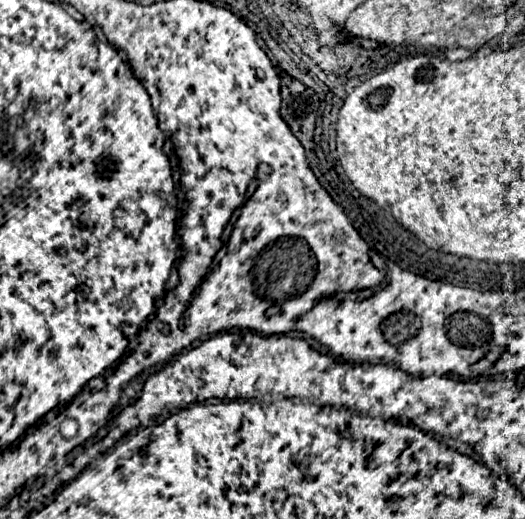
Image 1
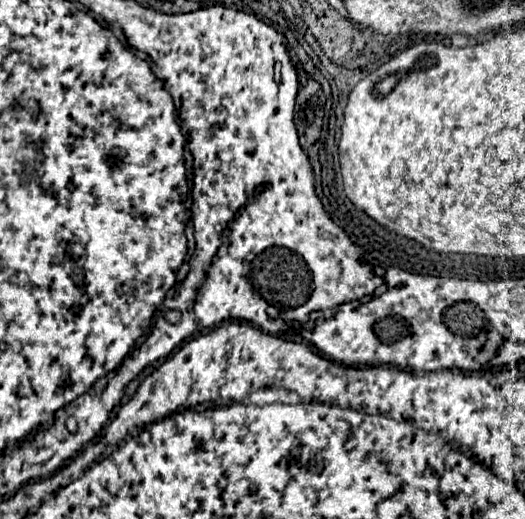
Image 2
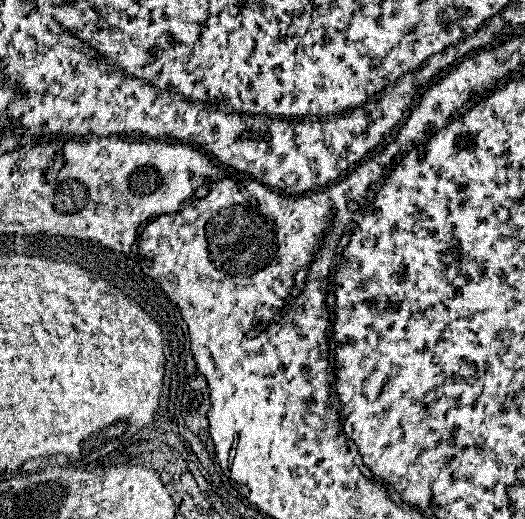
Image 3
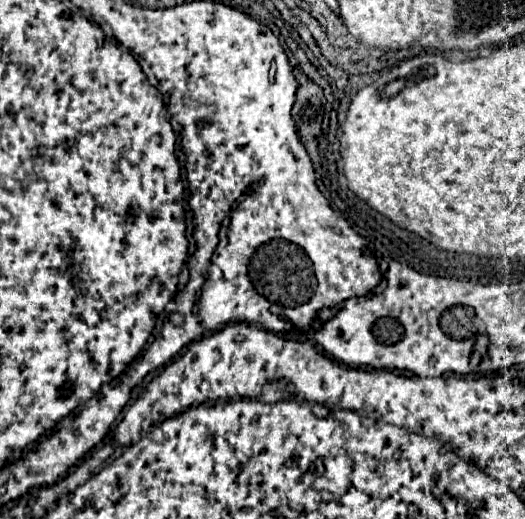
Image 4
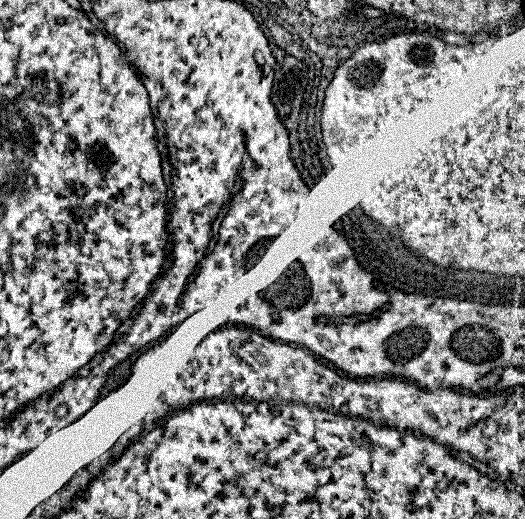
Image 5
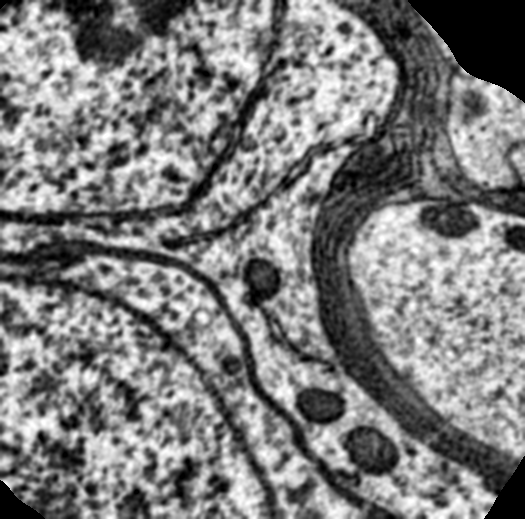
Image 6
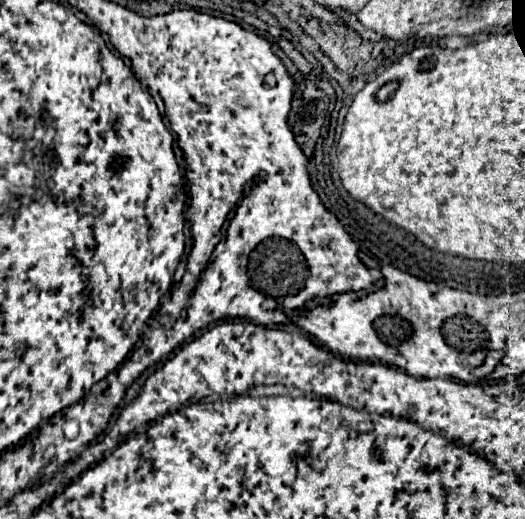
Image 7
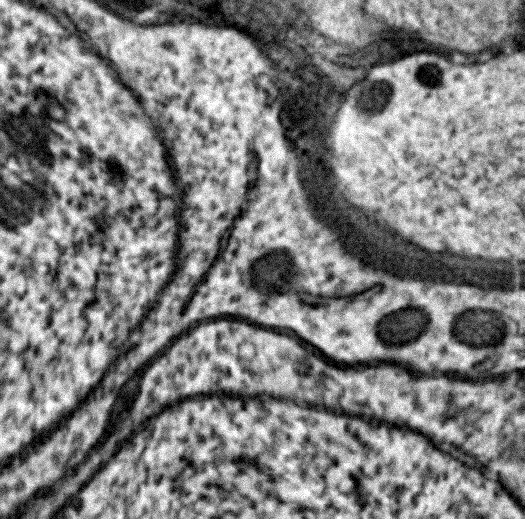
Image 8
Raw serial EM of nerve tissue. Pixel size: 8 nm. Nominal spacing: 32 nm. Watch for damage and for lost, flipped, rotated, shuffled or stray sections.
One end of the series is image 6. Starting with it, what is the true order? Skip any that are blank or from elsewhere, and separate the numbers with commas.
6, 8, 5, 1, 7, 2, 4, 3

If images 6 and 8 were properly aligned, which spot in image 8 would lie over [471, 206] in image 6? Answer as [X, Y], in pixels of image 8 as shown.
[374, 72]

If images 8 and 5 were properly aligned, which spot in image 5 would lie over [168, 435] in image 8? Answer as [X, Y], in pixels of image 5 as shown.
[180, 435]

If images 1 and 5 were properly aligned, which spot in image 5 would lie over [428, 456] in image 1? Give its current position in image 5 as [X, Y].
[445, 470]

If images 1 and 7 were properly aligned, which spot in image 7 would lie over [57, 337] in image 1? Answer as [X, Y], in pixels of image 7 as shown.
[59, 345]

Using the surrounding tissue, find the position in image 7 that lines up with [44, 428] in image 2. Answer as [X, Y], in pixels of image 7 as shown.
[42, 435]

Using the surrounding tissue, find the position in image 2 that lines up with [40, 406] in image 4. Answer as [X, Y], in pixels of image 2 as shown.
[39, 399]

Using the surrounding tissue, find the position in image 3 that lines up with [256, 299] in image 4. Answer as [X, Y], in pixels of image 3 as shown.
[272, 216]

